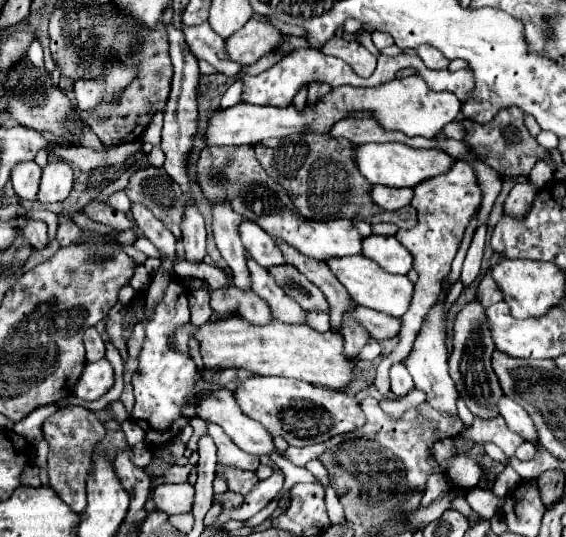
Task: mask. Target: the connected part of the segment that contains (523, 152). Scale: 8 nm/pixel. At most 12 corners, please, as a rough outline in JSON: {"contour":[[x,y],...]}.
{"contour":[[519,107],[471,123],[465,141],[501,177],[549,161]]}

